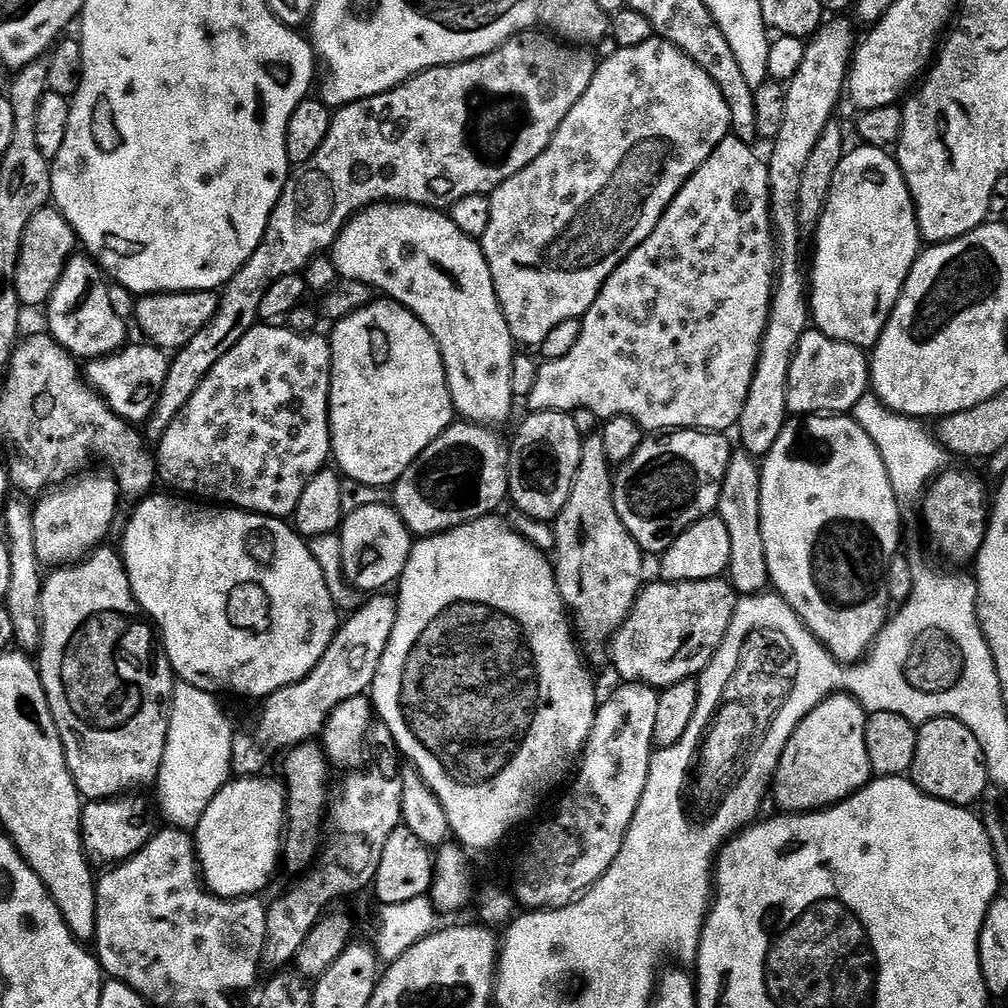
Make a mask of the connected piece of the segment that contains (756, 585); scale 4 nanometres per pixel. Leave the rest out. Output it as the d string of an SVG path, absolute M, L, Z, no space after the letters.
M733 458L726 466L718 515L730 534L730 560L726 571L730 583L737 593L755 594L767 589L770 584L766 546L762 542L762 464L756 458L743 459Z

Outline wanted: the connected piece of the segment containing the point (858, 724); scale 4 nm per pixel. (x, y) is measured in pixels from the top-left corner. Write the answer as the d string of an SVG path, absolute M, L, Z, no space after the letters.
M833 694L821 704L790 734L786 750L776 767L770 785L776 800L790 814L799 814L839 803L864 788L873 779L870 754L866 754L866 726L869 713L865 705L852 694Z

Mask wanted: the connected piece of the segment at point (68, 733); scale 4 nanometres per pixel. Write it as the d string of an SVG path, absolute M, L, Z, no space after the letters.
M100 546L89 551L73 568L60 566L57 572L47 573L44 588L40 591L40 646L38 649L38 667L40 681L46 690L48 705L52 711L52 717L56 723L56 729L60 735L60 741L66 754L66 762L70 774L74 778L76 788L84 798L114 798L130 784L143 785L145 780L156 780L160 771L162 754L166 750L166 734L170 719L170 705L172 703L174 673L172 663L168 661L168 655L164 649L164 640L158 635L158 629L152 623L147 612L141 608L132 592L128 572L124 569L124 557L119 551Z

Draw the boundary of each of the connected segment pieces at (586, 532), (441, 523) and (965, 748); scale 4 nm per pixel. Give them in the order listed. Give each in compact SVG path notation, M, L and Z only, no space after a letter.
M582 439L582 458L578 462L578 474L574 475L565 508L554 521L556 581L560 586L564 604L574 621L574 631L589 661L600 660L603 656L605 659L609 655L612 638L623 626L625 618L631 614L632 604L640 595L642 581L645 579L643 576L646 556L638 546L638 542L634 542L630 530L626 530L622 518L618 518L612 489L613 479L614 468L609 463L602 440Z
M453 422L450 427L441 434L438 438L434 438L434 442L430 442L430 446L426 446L426 450L422 450L422 454L418 454L418 458L406 470L406 474L402 474L402 478L397 480L394 485L394 507L396 512L404 520L404 525L408 531L412 533L413 537L423 538L425 536L437 536L439 532L445 532L451 528L462 526L466 522L474 522L483 516L493 515L497 511L496 507L500 503L509 499L508 489L508 448L495 436L491 427L474 424L471 422Z
M948 716L930 719L919 725L917 738L910 778L928 796L968 808L989 788L985 756L978 740L964 724Z

